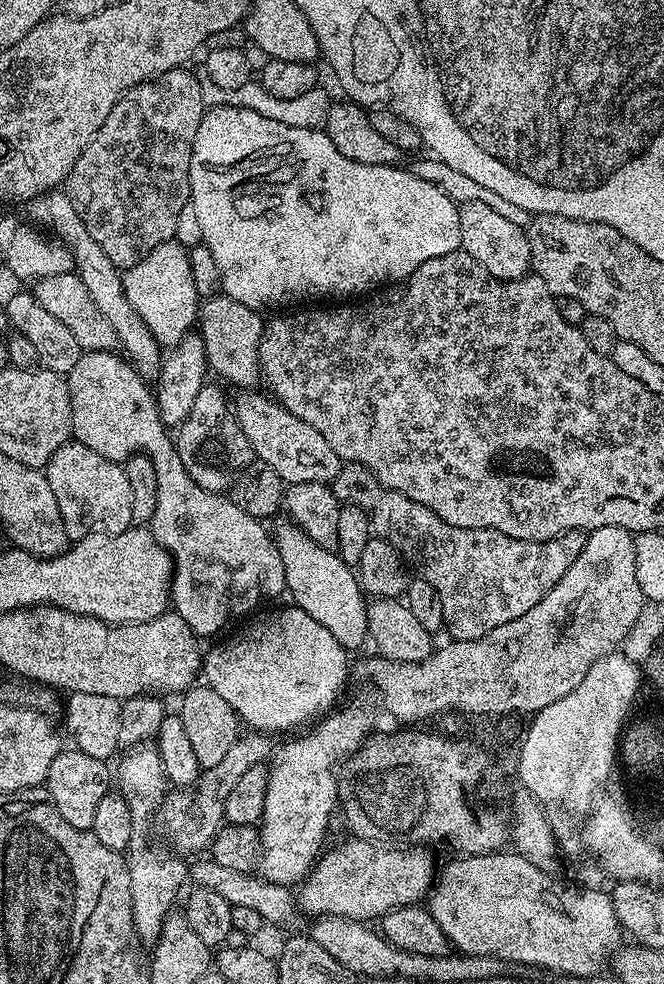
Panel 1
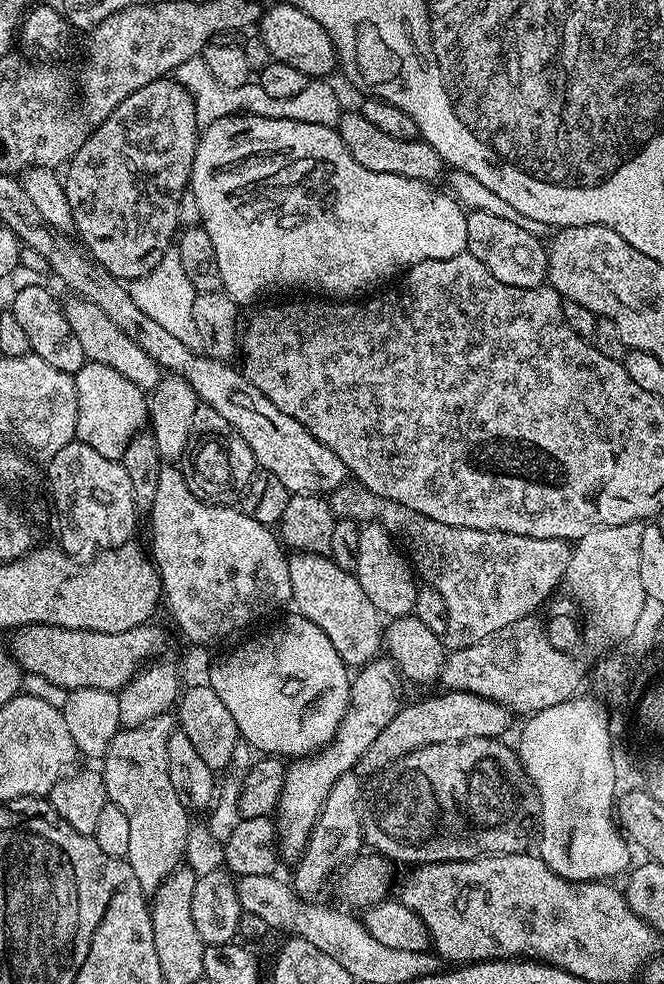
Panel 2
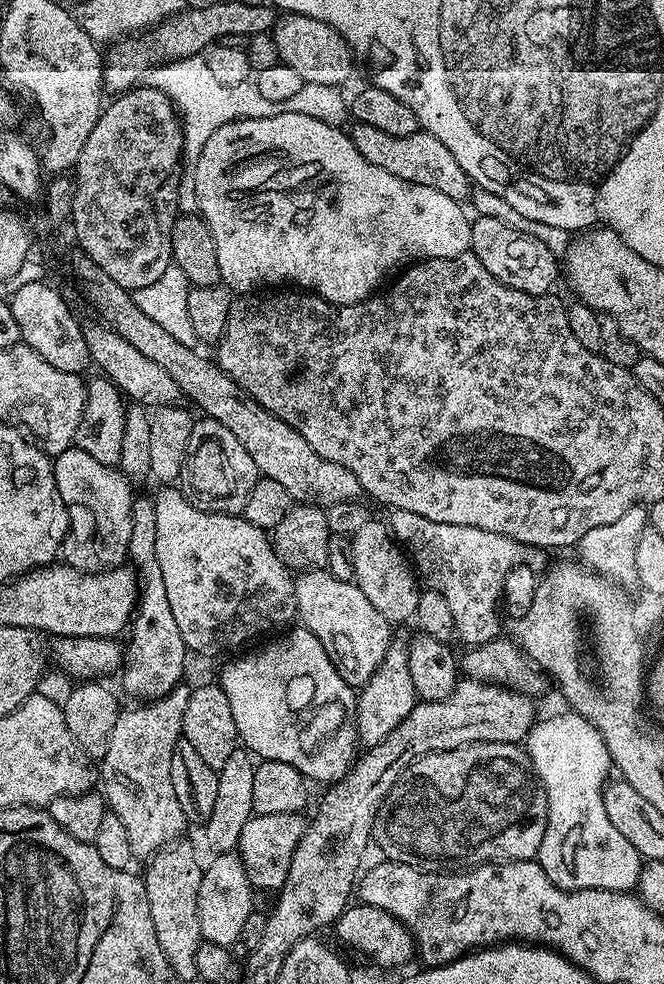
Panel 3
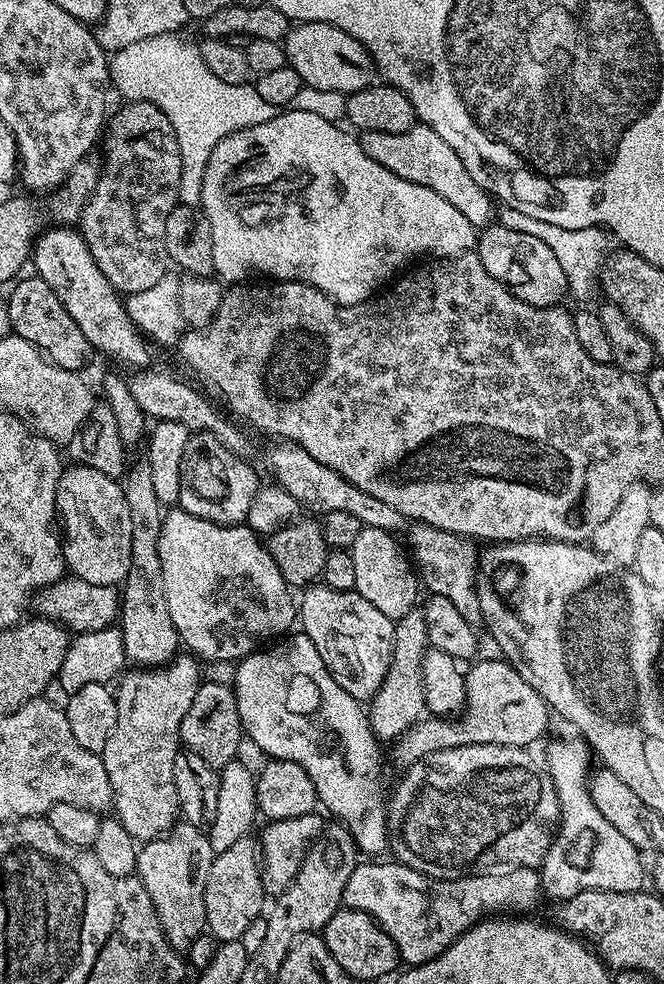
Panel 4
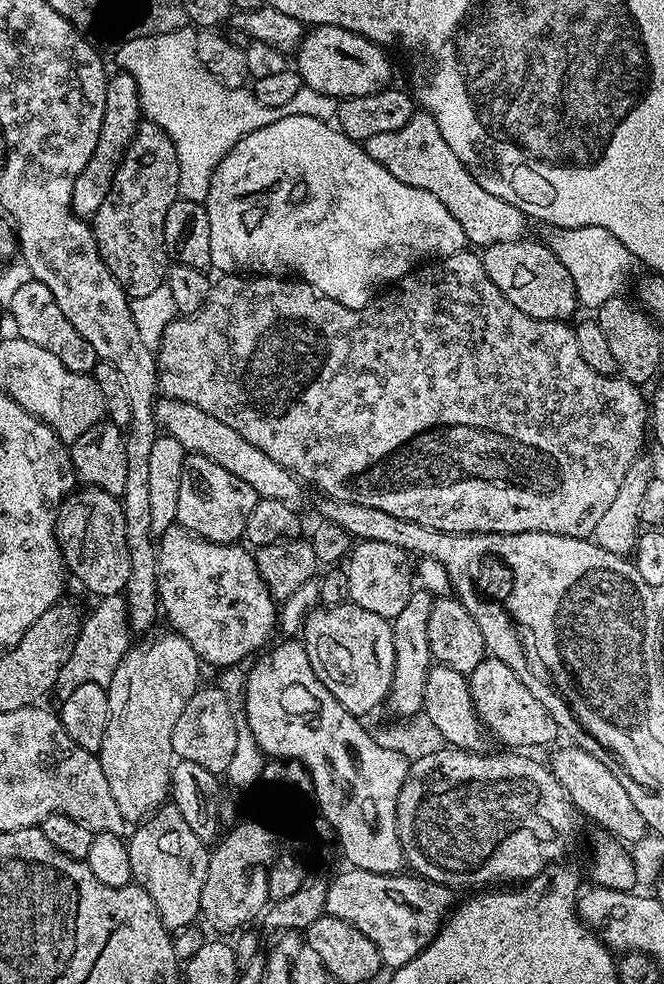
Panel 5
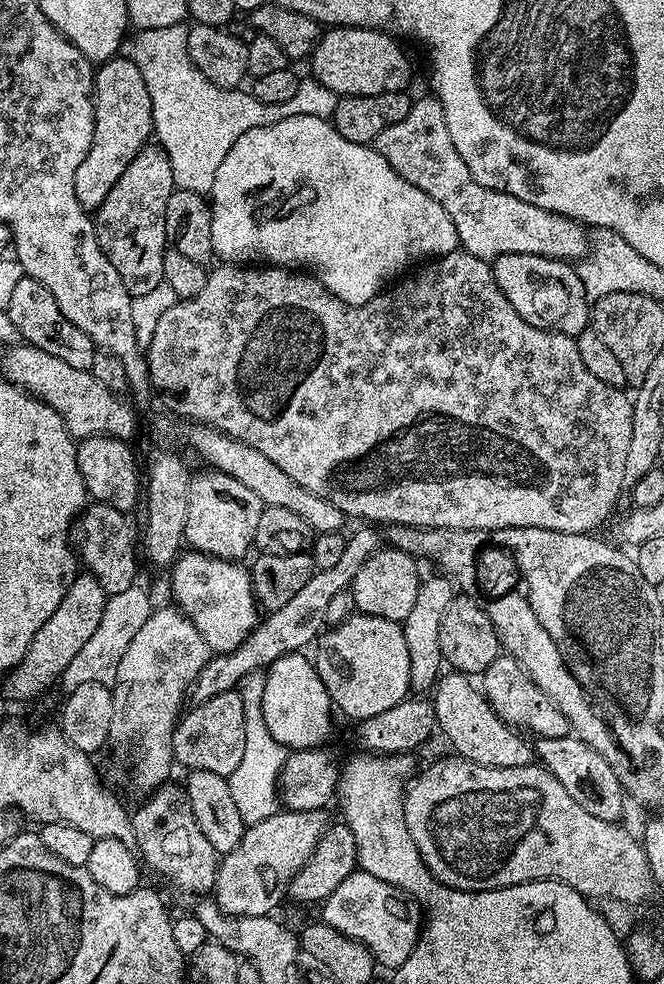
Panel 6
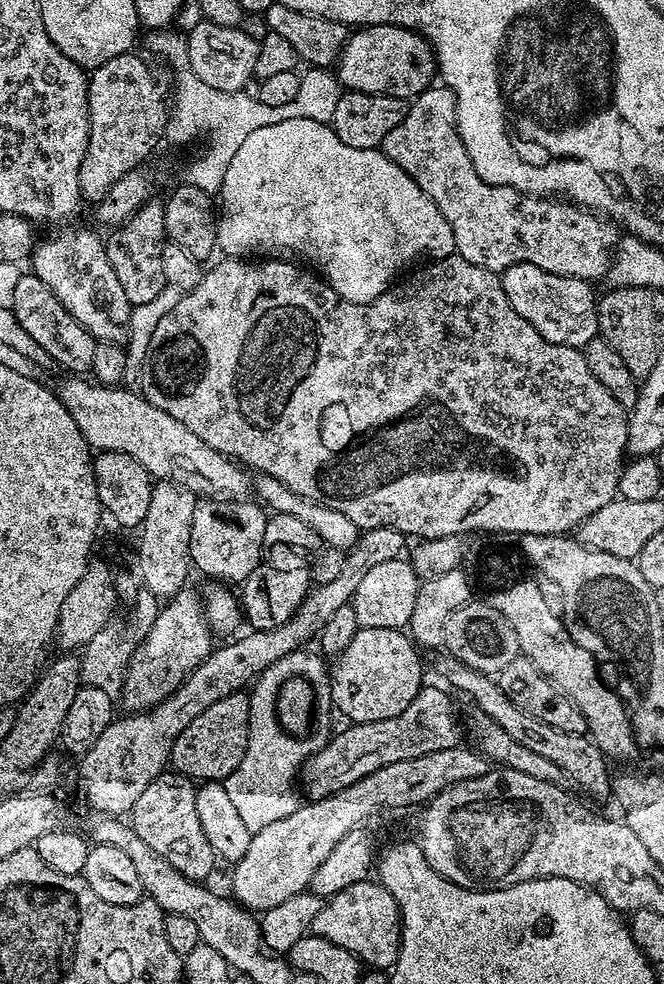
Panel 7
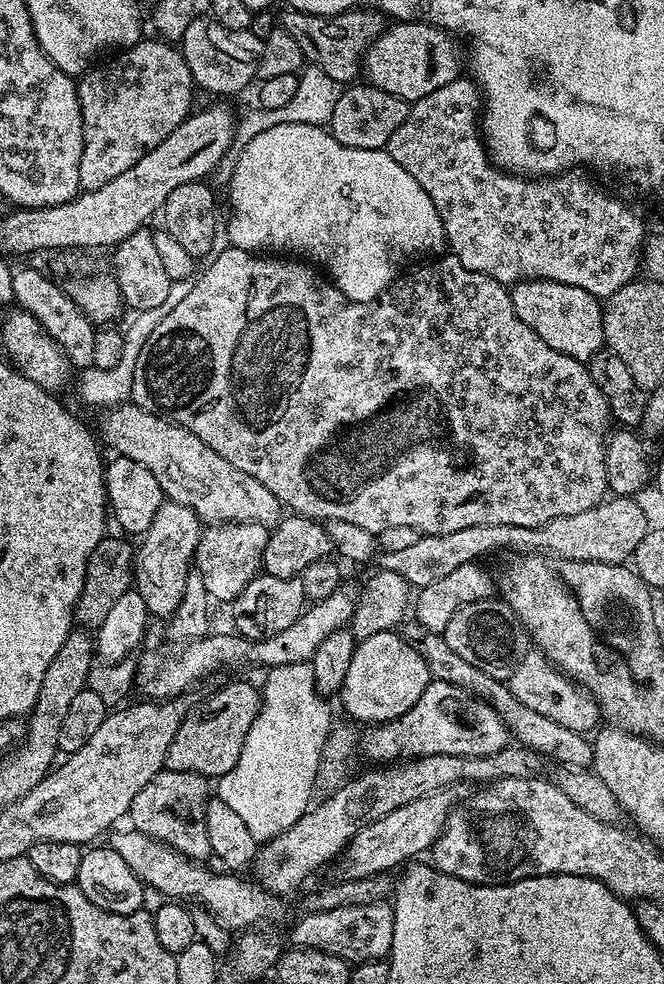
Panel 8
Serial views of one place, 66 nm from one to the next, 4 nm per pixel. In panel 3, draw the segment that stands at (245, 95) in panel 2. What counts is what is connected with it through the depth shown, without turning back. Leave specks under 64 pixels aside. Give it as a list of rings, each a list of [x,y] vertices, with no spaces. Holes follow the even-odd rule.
[[[203,55],[187,56],[181,60],[169,60],[167,64],[155,65],[146,77],[146,84],[149,88],[164,92],[180,113],[180,125],[184,128],[184,151],[188,154],[199,154],[202,146],[206,146],[206,138],[210,138],[210,134],[214,134],[218,126],[226,126],[226,122],[277,116],[282,108],[285,112],[306,114],[306,118],[318,118],[318,122],[326,122],[326,126],[335,128],[344,128],[350,120],[350,100],[347,95],[343,96],[340,88],[304,83],[302,90],[298,90],[298,94],[294,94],[290,102],[283,105],[266,102],[254,82],[222,86],[222,82],[218,82],[214,79],[214,74],[210,74]]]

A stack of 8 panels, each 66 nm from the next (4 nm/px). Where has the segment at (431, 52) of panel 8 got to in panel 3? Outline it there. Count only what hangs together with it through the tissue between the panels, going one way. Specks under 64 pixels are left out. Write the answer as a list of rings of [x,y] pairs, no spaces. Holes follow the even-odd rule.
[[[284,14],[277,19],[270,35],[274,38],[274,46],[278,46],[280,63],[302,74],[306,84],[340,88],[351,78],[353,50],[346,38],[342,38],[338,30],[334,30],[326,22],[318,22],[318,18]]]

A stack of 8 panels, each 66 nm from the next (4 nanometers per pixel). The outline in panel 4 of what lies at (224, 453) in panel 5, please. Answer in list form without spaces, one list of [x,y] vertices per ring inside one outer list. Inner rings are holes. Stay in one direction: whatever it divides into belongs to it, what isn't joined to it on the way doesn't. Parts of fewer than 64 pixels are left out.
[[[137,371],[133,375],[136,377],[131,377],[128,380],[130,394],[134,394],[134,398],[138,402],[138,406],[142,406],[145,416],[153,421],[169,420],[170,422],[182,422],[182,426],[186,426],[189,433],[212,432],[231,452],[237,454],[247,453],[247,438],[235,428],[237,425],[227,415],[224,415],[225,417],[220,416],[219,410],[199,392],[199,390],[201,391],[199,387],[196,387],[197,389],[191,388],[190,385],[183,384],[180,380],[175,380],[168,372],[152,371]]]

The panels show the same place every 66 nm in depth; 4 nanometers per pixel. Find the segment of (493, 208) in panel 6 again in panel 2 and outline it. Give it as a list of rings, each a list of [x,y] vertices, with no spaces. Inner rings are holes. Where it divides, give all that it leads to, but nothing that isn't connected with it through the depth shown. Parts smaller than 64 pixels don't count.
[[[358,110],[345,111],[341,115],[338,131],[342,142],[346,142],[346,150],[354,157],[354,162],[366,166],[366,170],[378,170],[378,174],[398,174],[402,178],[414,178],[425,182],[436,182],[446,172],[444,160],[430,145],[419,138],[403,140],[386,134],[386,130],[378,130]]]

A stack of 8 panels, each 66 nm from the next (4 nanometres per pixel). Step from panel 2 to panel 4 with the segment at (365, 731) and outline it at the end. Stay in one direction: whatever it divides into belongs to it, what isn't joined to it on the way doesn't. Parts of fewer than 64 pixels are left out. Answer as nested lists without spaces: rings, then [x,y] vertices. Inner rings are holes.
[[[413,610],[395,621],[395,626],[392,665],[382,686],[372,695],[366,708],[372,733],[381,742],[399,741],[400,737],[426,712],[422,690],[422,662],[430,647],[426,634],[426,618],[423,611]]]

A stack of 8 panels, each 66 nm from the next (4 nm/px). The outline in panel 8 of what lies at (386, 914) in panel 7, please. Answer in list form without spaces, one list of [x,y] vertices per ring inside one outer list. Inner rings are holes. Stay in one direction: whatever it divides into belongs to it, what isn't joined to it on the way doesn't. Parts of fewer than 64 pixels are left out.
[[[372,900],[369,904],[338,906],[338,910],[310,912],[292,928],[293,945],[301,948],[317,948],[349,962],[384,960],[392,951],[394,942],[393,905],[384,900]]]

